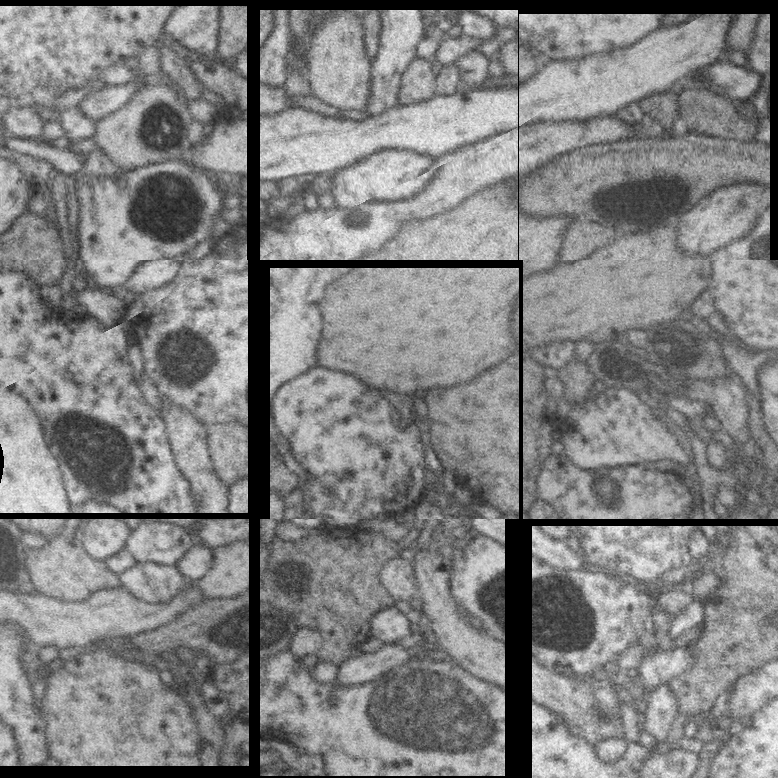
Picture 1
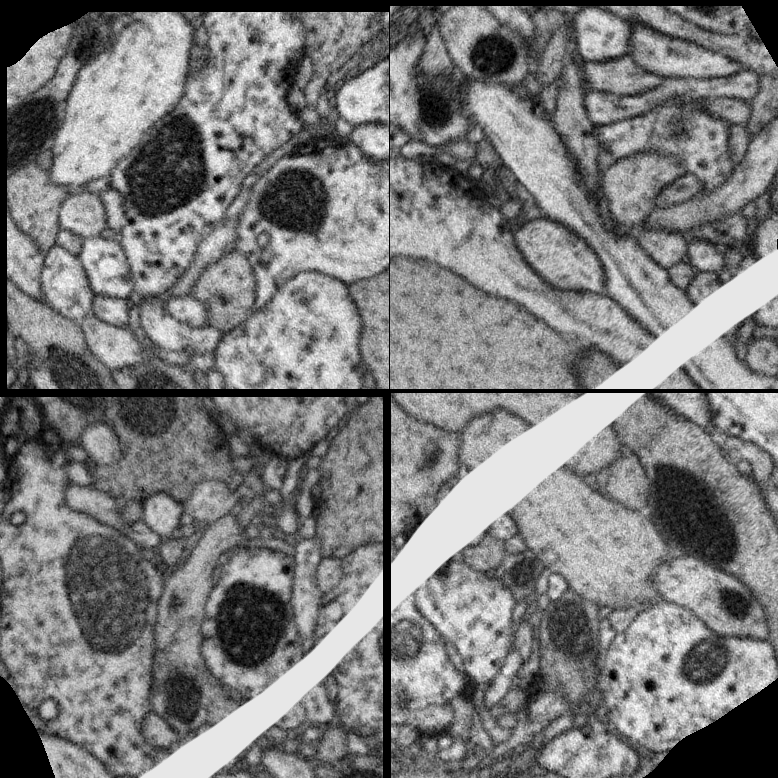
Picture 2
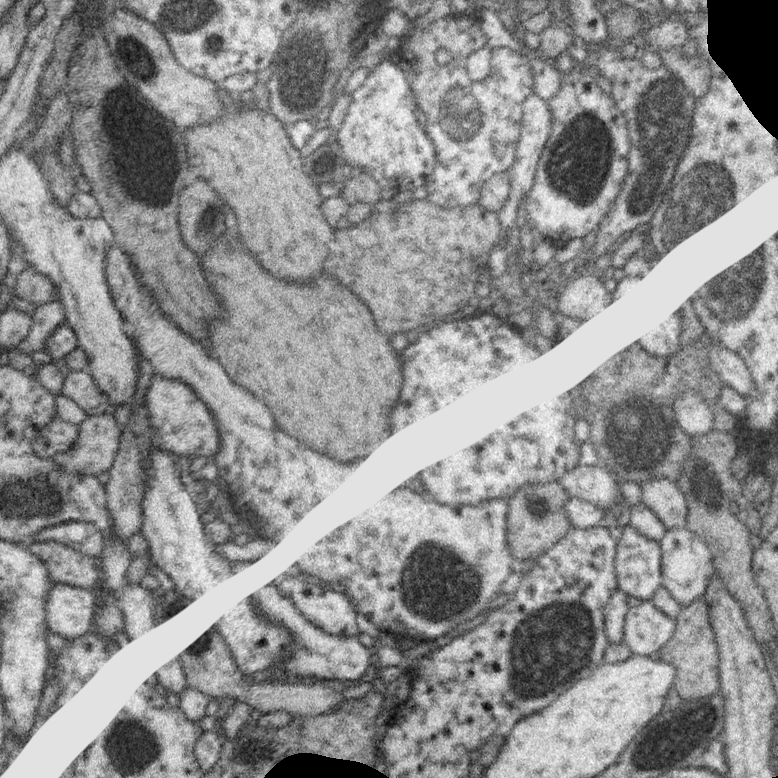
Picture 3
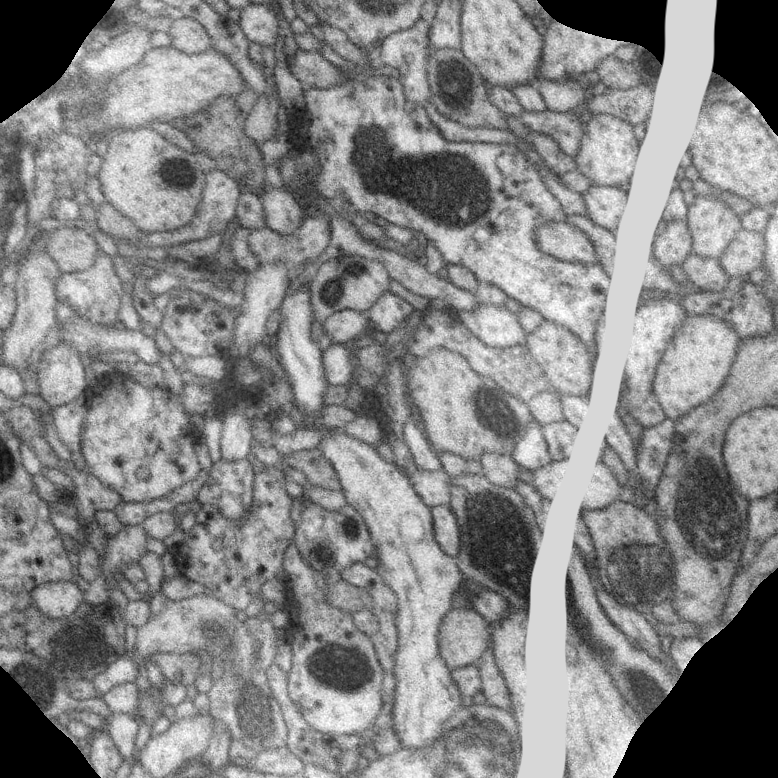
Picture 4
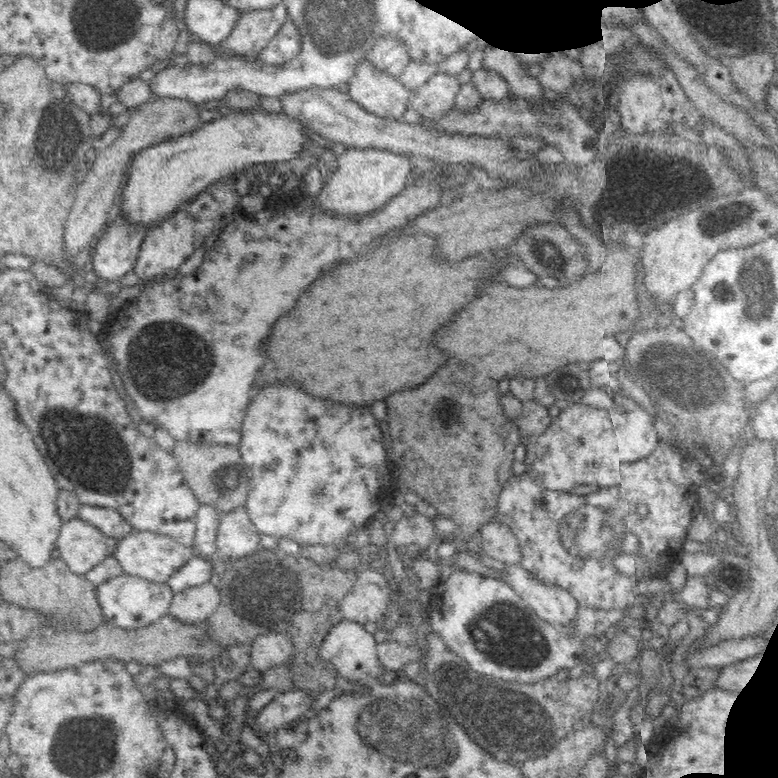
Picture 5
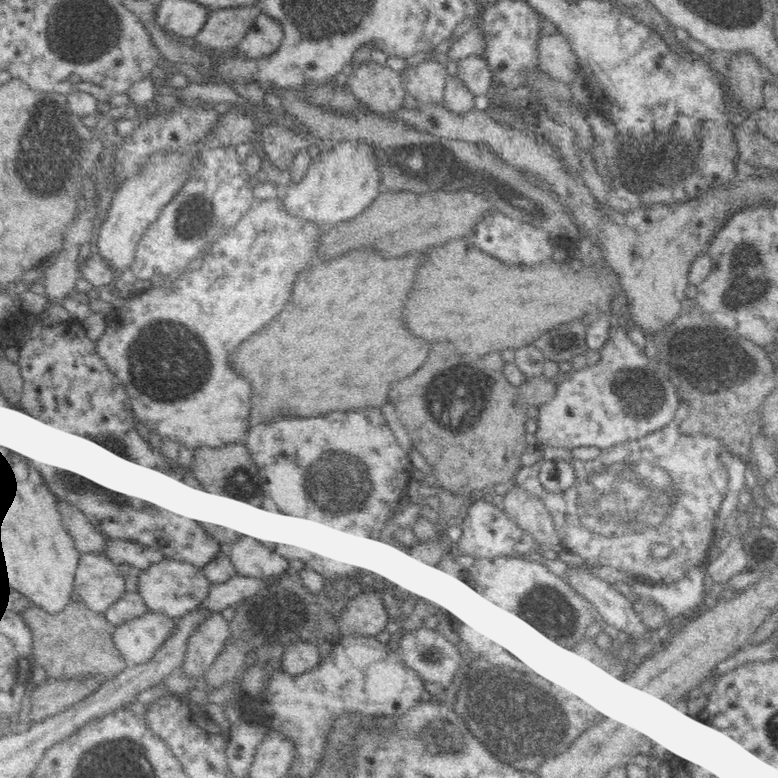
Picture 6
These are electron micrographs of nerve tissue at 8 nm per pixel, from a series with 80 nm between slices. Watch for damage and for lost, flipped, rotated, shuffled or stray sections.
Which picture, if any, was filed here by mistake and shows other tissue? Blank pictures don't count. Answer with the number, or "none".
4

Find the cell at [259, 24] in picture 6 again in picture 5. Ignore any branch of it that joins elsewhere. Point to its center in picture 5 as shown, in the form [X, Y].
[285, 47]

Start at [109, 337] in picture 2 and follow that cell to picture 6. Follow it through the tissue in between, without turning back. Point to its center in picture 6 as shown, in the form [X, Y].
[203, 649]

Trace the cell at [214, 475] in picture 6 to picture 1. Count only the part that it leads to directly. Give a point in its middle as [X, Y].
[236, 453]

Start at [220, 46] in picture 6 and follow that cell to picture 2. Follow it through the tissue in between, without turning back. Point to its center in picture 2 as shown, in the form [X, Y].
[621, 77]

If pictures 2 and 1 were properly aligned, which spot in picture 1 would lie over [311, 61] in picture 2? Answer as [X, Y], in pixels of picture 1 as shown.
[40, 286]

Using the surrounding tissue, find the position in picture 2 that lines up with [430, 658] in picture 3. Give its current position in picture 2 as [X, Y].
[277, 129]

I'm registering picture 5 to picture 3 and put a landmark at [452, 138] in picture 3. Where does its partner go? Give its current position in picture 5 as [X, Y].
[567, 515]

